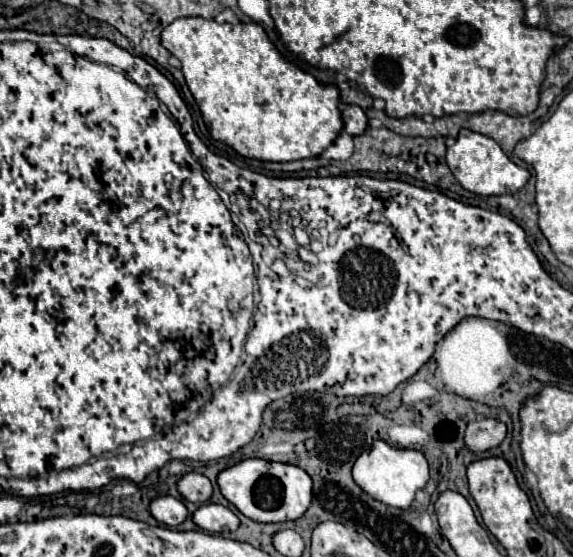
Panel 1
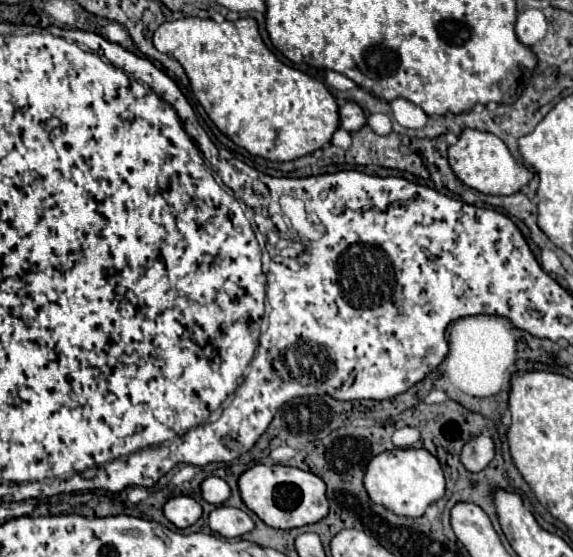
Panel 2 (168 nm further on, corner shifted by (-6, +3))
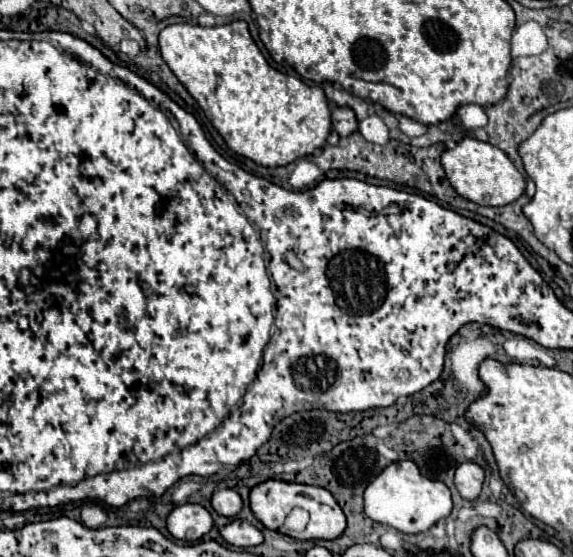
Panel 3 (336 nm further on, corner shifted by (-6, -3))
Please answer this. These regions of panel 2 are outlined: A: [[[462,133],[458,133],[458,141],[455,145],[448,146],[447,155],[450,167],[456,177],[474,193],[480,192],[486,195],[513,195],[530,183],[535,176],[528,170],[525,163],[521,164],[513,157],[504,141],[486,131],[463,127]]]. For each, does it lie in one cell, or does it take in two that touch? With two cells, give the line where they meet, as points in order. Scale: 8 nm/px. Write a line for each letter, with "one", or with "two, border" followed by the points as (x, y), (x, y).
A: one

